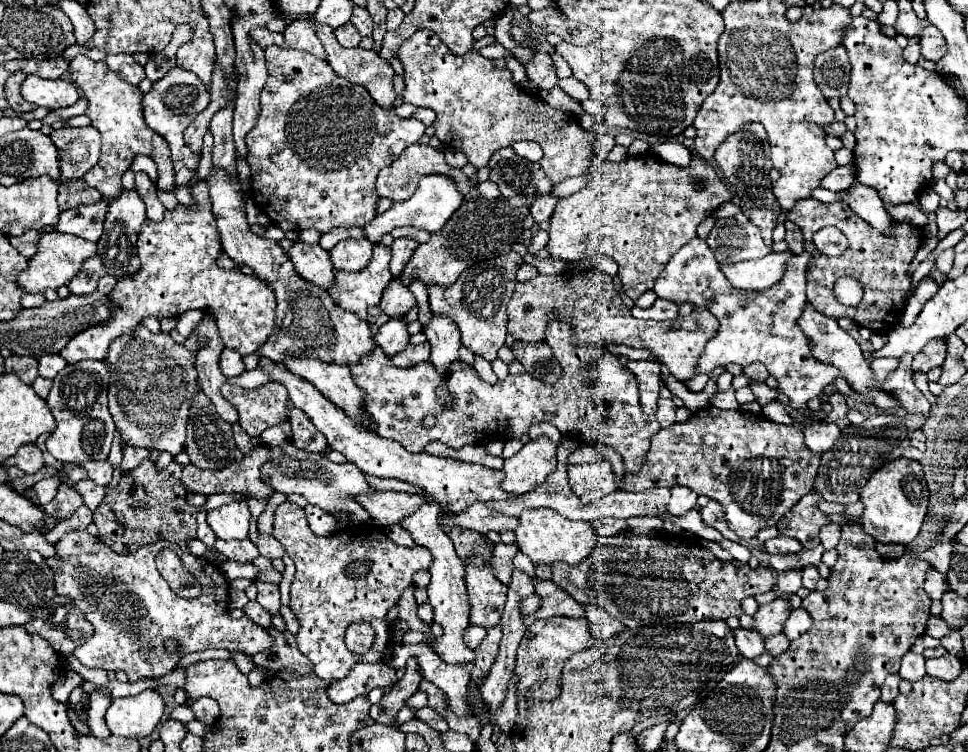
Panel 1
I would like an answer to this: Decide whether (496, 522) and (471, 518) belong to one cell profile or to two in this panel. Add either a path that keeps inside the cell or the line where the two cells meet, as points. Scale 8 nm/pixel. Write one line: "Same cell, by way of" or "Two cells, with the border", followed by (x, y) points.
Same cell, by way of (483, 525)

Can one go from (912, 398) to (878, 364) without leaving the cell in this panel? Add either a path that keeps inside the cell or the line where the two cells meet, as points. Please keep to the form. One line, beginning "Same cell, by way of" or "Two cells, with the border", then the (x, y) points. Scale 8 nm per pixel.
Two cells, with the border (881, 389), (883, 383), (885, 382), (885, 379), (899, 366), (899, 360)

